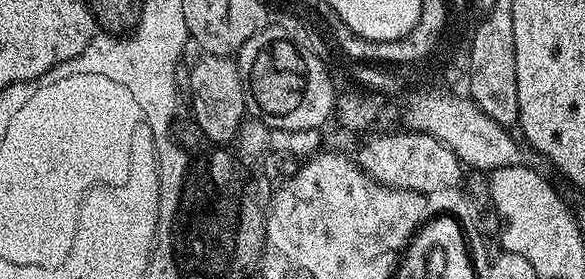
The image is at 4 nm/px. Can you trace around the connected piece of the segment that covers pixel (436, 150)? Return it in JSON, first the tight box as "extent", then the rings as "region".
{"extent":[355,128,463,196],"region":[[[401,128],[398,134],[387,134],[389,132],[377,132],[366,137],[360,143],[360,149],[355,154],[355,161],[366,174],[370,174],[377,182],[382,182],[385,186],[394,186],[397,190],[418,190],[426,196],[434,196],[440,190],[449,190],[452,186],[457,186],[463,182],[461,171],[463,165],[457,158],[454,151],[447,145],[440,142],[432,134],[418,133],[416,130]]]}

